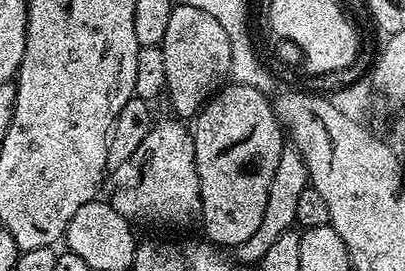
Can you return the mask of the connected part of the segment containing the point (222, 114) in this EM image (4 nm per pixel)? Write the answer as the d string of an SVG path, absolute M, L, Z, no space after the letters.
M230 82L210 98L191 123L201 186L200 222L205 223L204 238L221 249L247 241L259 229L263 209L267 209L267 189L283 146L283 128L269 98L251 85Z

